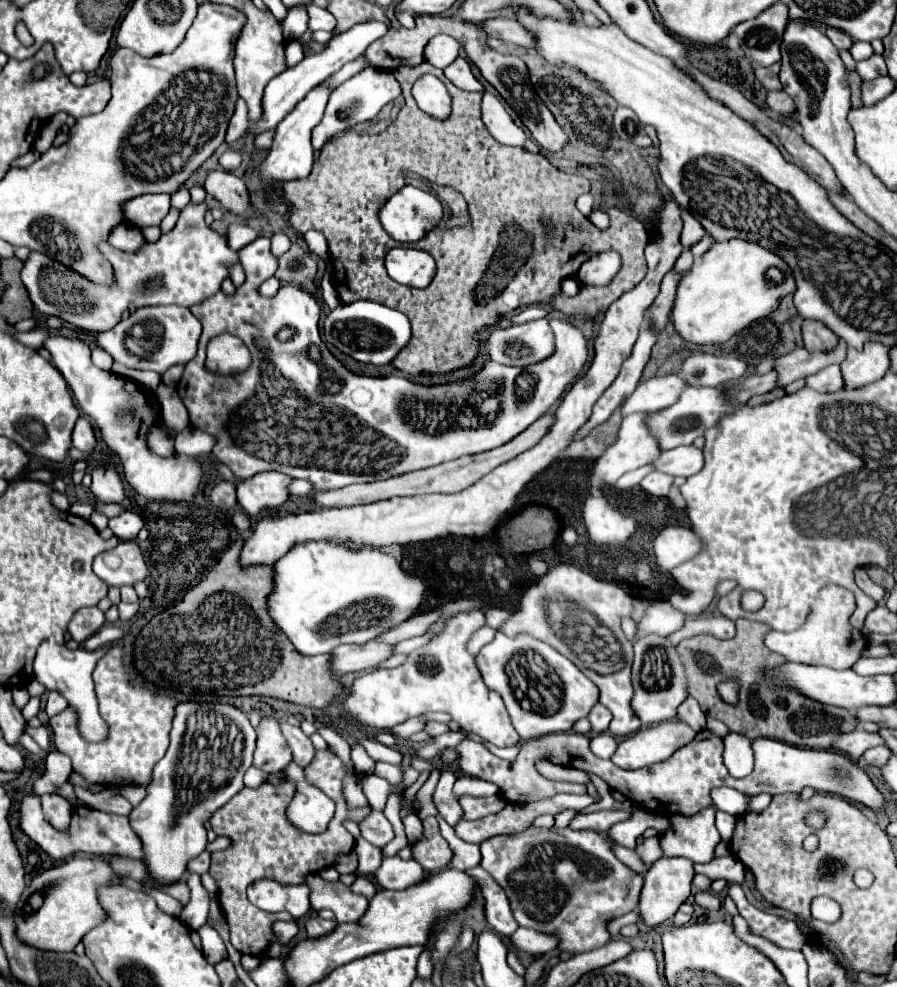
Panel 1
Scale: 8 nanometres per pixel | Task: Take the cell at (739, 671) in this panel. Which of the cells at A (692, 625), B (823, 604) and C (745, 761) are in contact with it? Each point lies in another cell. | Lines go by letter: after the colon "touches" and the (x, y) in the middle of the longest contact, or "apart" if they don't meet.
A: touches (711, 635)
B: touches (771, 649)
C: touches (742, 733)

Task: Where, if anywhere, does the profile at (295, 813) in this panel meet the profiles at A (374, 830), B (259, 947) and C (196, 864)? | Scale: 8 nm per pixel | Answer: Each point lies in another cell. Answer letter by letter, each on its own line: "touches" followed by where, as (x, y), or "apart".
A: apart
B: touches (292, 798)
C: apart

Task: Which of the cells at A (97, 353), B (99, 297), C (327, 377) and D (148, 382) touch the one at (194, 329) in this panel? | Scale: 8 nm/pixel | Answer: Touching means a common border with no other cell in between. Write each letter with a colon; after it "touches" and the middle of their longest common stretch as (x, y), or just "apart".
A: touches (106, 351)
B: touches (163, 304)
C: touches (200, 334)
D: touches (137, 368)

